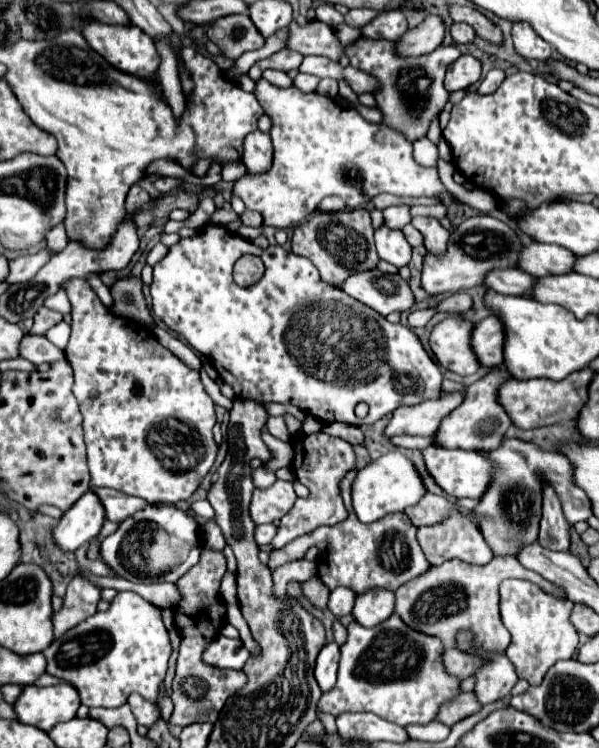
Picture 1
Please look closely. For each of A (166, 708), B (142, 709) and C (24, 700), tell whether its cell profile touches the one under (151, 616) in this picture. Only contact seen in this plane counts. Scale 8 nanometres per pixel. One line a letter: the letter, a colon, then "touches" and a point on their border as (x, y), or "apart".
A: touches (158, 691)
B: touches (142, 696)
C: touches (74, 688)

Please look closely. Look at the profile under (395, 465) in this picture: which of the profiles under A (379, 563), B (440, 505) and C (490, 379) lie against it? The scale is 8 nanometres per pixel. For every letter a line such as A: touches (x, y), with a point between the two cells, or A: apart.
A: touches (356, 515)
B: touches (416, 503)
C: apart

